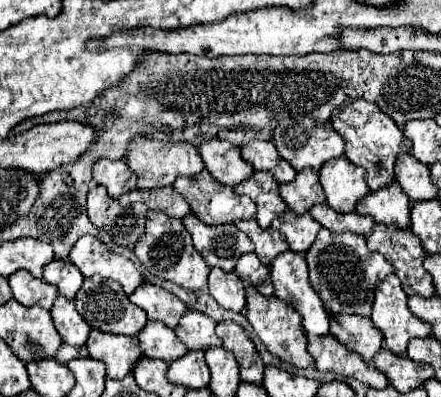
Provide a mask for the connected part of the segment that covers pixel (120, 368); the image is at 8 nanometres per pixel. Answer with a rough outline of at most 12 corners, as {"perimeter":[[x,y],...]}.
{"perimeter":[[92,331],[86,347],[124,379],[140,361],[136,337]]}

